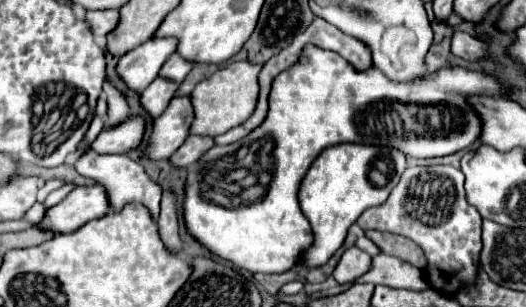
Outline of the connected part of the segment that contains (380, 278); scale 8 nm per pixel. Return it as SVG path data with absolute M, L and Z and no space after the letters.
M376 255L372 257L372 267L360 275L354 283L372 283L372 285L388 285L388 287L404 287L422 291L429 285L424 279L424 272L406 261L400 261L398 257L390 255Z

